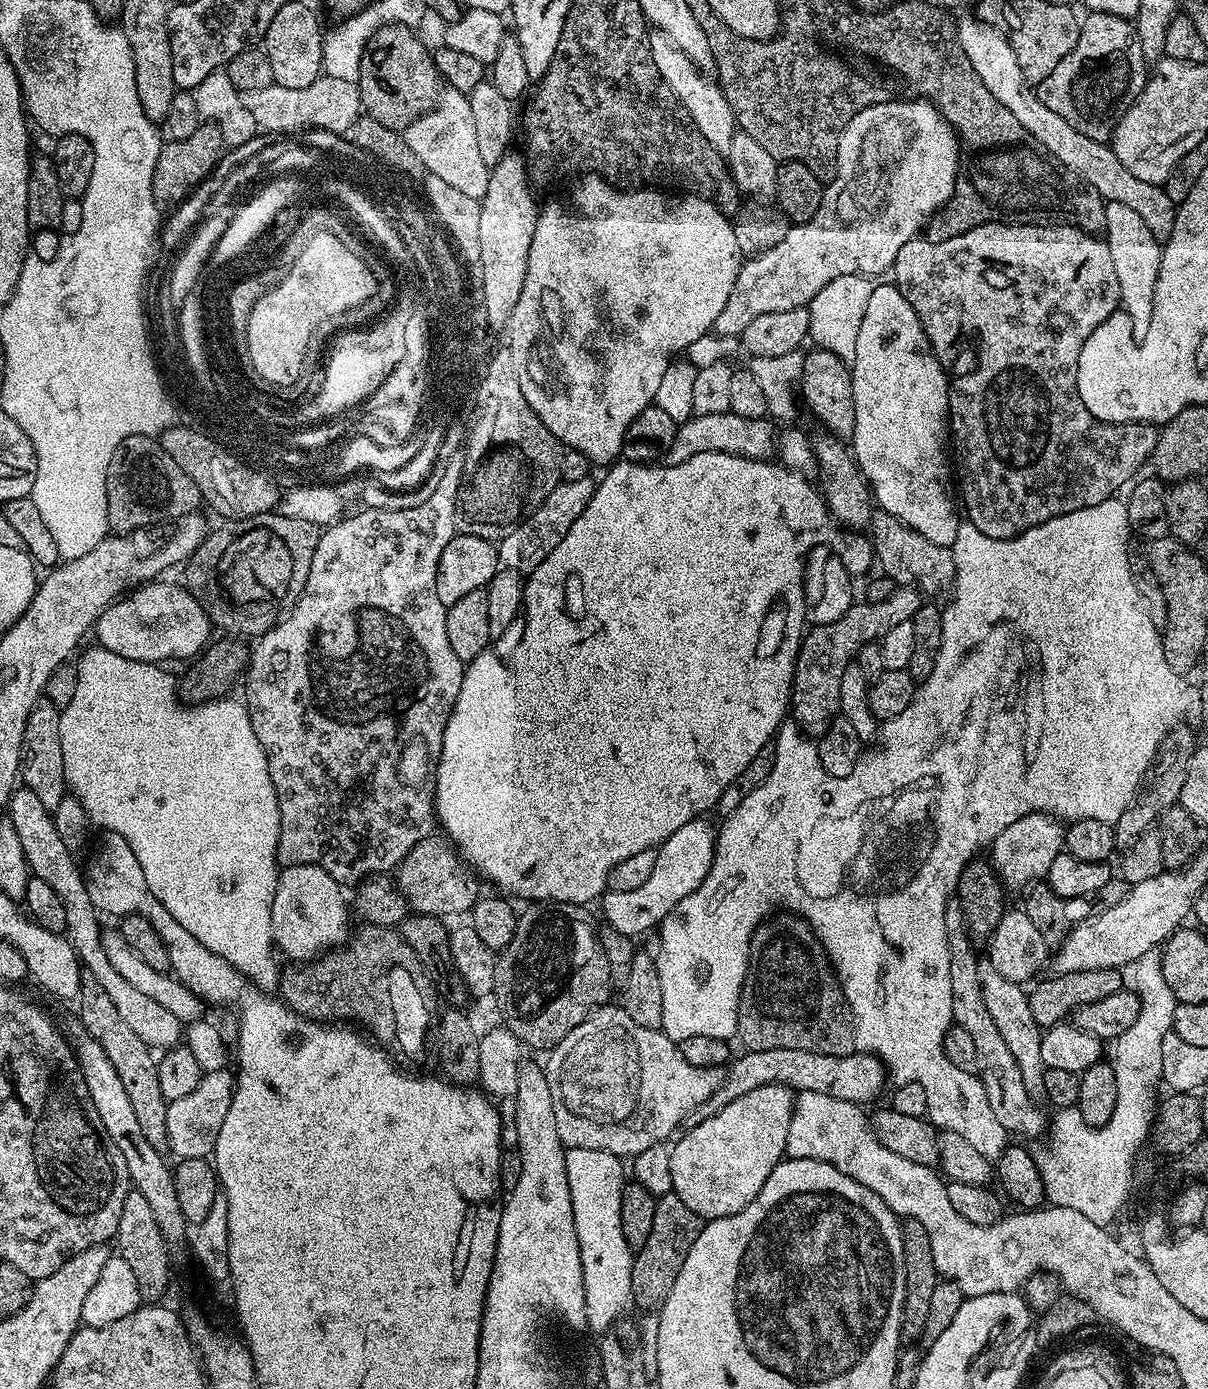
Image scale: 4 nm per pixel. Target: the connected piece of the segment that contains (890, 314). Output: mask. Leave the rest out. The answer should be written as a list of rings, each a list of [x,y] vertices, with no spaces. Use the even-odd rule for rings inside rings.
[[[895,283],[878,286],[874,294],[870,295],[858,331],[856,356],[850,361],[850,371],[854,390],[854,434],[850,441],[850,451],[872,489],[875,503],[903,524],[910,525],[915,532],[922,534],[922,538],[943,548],[951,548],[962,516],[958,511],[957,497],[956,500],[952,497],[953,481],[952,484],[948,481],[950,452],[946,441],[950,432],[946,425],[950,420],[950,376],[932,352],[918,322],[918,314],[914,314],[914,306],[902,298]]]

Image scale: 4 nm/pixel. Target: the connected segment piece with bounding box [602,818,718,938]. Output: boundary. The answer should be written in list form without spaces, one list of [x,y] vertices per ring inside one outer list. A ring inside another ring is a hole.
[[[697,818],[686,822],[686,826],[681,826],[666,838],[666,842],[656,849],[654,858],[654,870],[650,878],[642,886],[635,890],[626,890],[625,892],[605,891],[602,897],[604,904],[604,916],[607,927],[618,930],[618,934],[626,934],[633,938],[639,938],[643,932],[659,929],[660,923],[706,878],[710,866],[716,853],[717,829],[712,829],[707,824],[707,819]]]

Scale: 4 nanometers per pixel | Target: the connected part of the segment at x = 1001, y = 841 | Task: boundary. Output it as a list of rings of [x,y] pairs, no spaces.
[[[1031,812],[1018,818],[1018,822],[1006,826],[1006,830],[998,834],[998,838],[990,845],[990,863],[1009,893],[1023,893],[1047,877],[1050,862],[1054,862],[1054,858],[1064,847],[1064,830],[1065,825],[1055,816]]]

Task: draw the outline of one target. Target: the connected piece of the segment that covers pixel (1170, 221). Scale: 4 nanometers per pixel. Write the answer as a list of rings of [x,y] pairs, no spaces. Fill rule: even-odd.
[[[972,14],[959,18],[955,21],[956,40],[960,48],[970,60],[974,72],[981,78],[983,85],[990,90],[990,94],[998,99],[1040,147],[1044,148],[1053,160],[1062,162],[1070,172],[1079,176],[1109,204],[1125,204],[1146,222],[1146,226],[1154,234],[1154,238],[1161,242],[1168,239],[1170,230],[1174,230],[1174,218],[1176,217],[1177,201],[1171,200],[1165,194],[1163,187],[1159,184],[1142,182],[1142,178],[1137,178],[1135,174],[1130,174],[1122,162],[1118,162],[1118,154],[1103,140],[1086,138],[1066,118],[1054,114],[1046,102],[1042,102],[1036,97],[1036,90],[1033,85],[1026,82],[1022,74],[1022,66],[1018,66],[1018,58],[1014,58],[1014,50],[1010,50],[1010,42],[996,28],[984,23]]]

